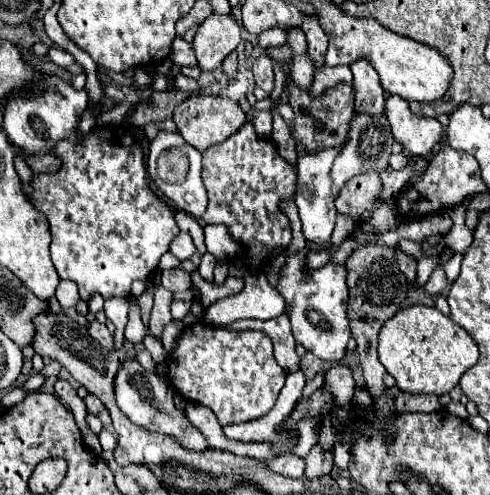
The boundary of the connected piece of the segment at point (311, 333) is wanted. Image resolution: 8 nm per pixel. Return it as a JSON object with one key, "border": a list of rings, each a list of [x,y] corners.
{"border":[[[305,253],[291,255],[281,271],[277,291],[287,301],[287,313],[291,315],[291,329],[295,341],[307,351],[315,353],[323,361],[339,363],[347,353],[347,341],[351,337],[349,319],[347,319],[347,299],[349,291],[345,285],[345,267],[329,263],[311,273],[309,281],[303,281],[303,263]]]}

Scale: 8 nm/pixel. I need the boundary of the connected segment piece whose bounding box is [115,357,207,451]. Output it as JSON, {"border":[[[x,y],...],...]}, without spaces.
{"border":[[[137,357],[125,359],[115,375],[115,399],[117,399],[119,409],[125,413],[125,417],[129,417],[135,425],[139,425],[143,429],[173,435],[183,445],[189,445],[189,449],[197,449],[197,451],[205,449],[207,447],[205,437],[175,409],[173,395],[175,395],[175,391],[169,385],[169,381],[145,371],[141,367],[141,363],[137,361]]]}

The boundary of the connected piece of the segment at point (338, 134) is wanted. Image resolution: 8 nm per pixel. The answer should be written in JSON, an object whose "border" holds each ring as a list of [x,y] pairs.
{"border":[[[337,85],[331,87],[325,95],[319,95],[317,99],[309,99],[305,89],[289,89],[289,105],[295,111],[295,125],[291,127],[293,139],[305,143],[307,151],[313,153],[323,147],[337,147],[345,143],[347,131],[349,131],[349,121],[353,117],[355,105],[353,105],[353,87],[351,85]]]}

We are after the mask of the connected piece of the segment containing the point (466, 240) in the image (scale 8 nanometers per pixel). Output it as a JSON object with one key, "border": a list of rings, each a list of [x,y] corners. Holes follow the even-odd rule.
{"border":[[[460,204],[455,209],[449,209],[449,213],[451,213],[451,219],[453,219],[453,229],[449,231],[449,235],[447,235],[447,245],[449,247],[453,247],[453,251],[455,253],[465,253],[467,251],[467,247],[471,245],[471,241],[473,241],[473,233],[465,227],[465,223],[463,223],[463,219],[465,219],[467,208]],[[455,211],[458,211],[457,217],[455,217]]]}

